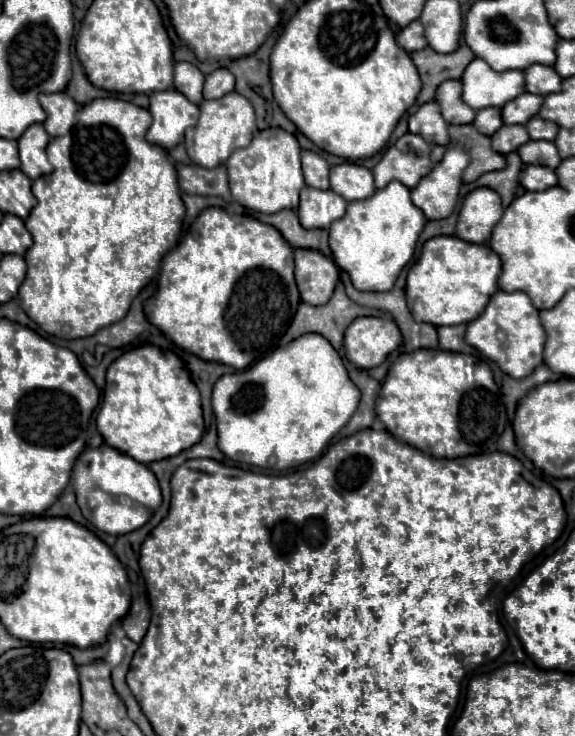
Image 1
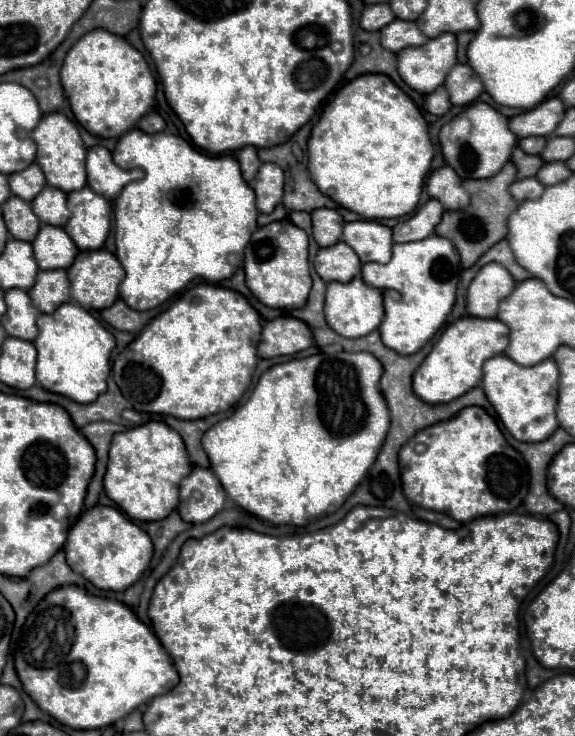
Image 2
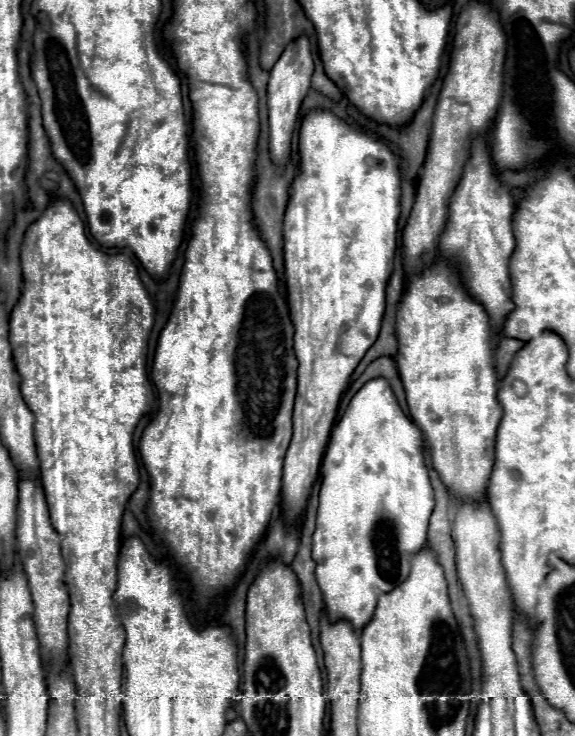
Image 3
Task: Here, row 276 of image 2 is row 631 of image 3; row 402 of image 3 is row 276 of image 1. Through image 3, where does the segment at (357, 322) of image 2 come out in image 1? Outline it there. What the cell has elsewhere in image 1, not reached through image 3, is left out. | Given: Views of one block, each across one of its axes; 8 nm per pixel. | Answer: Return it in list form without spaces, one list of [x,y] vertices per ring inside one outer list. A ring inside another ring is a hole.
[[[390,182],[368,200],[354,200],[346,214],[330,226],[330,250],[336,266],[348,272],[354,288],[362,292],[388,292],[402,268],[412,260],[418,236],[426,224],[424,212],[410,200],[410,190],[400,182]]]

